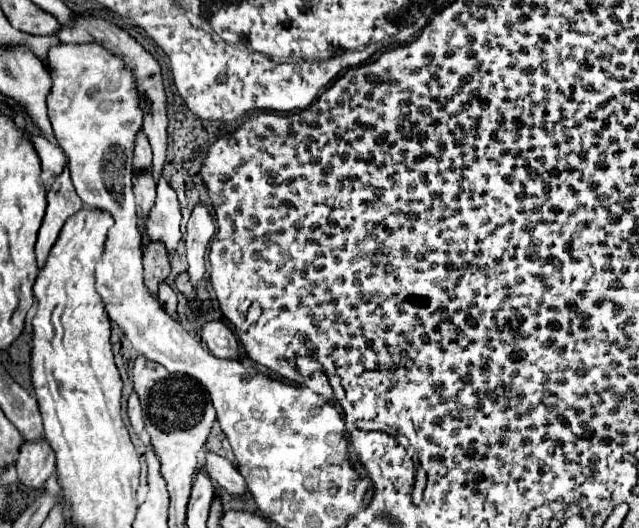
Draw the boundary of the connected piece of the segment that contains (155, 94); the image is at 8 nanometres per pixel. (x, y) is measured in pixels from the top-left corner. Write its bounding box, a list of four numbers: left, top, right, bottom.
[57,17,167,181]

